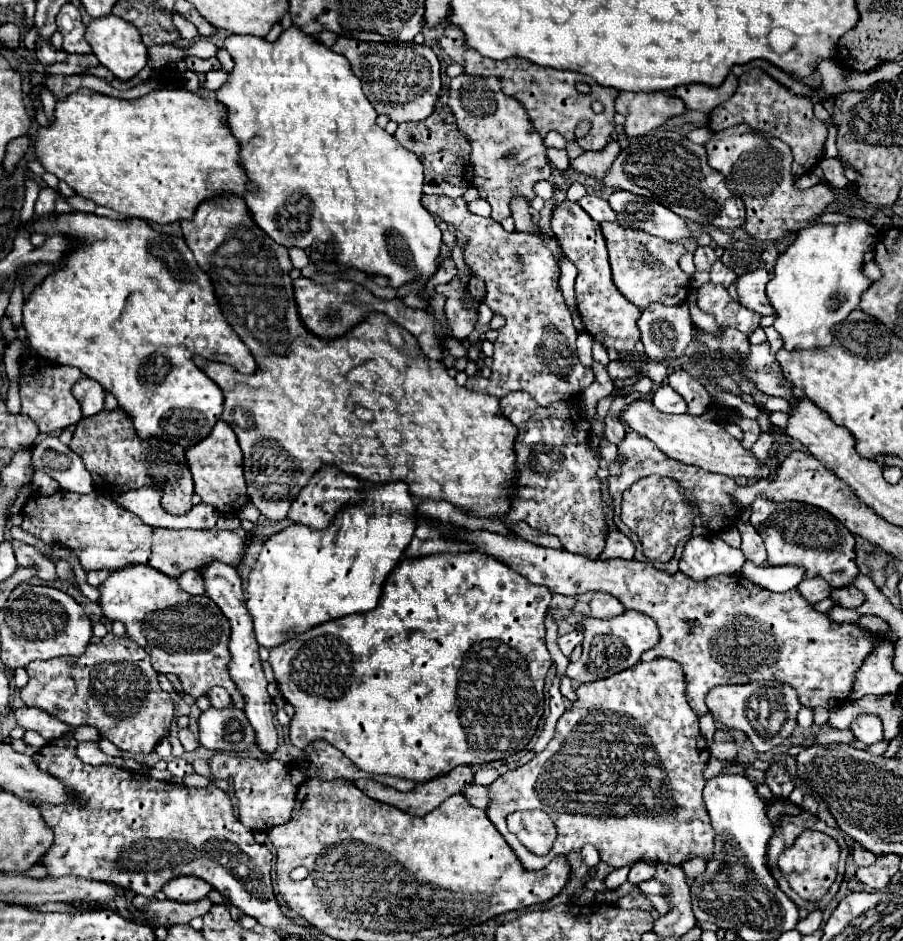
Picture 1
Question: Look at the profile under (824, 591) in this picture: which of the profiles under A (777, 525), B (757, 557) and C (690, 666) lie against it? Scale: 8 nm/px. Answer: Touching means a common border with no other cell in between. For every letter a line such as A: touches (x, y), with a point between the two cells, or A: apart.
A: touches (822, 578)
B: apart
C: touches (804, 597)

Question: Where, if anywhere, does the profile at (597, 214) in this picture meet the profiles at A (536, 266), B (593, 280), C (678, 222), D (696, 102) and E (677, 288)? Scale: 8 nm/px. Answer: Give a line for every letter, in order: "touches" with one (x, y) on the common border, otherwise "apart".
A: apart
B: touches (586, 213)
C: touches (612, 210)
D: apart
E: touches (608, 221)

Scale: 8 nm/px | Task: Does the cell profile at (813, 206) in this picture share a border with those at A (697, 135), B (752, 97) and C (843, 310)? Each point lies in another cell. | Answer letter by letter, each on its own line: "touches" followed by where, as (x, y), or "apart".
A: touches (708, 139)
B: touches (768, 136)
C: touches (804, 225)

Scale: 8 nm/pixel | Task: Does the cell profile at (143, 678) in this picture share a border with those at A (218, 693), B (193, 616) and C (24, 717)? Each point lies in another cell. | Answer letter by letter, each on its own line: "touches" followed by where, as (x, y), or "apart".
A: apart
B: touches (144, 650)
C: touches (49, 714)

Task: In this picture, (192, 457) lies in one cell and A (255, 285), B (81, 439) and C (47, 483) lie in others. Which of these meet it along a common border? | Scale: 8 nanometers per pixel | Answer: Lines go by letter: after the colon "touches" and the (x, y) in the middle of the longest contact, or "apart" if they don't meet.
A: touches (242, 455)
B: touches (190, 472)
C: apart

